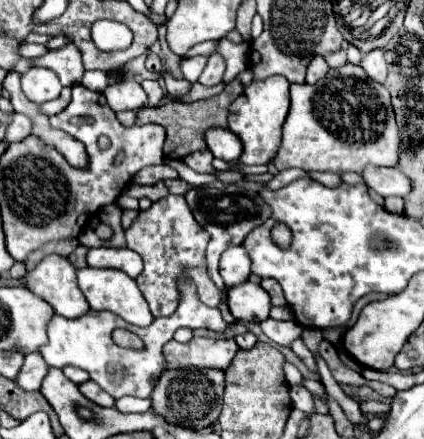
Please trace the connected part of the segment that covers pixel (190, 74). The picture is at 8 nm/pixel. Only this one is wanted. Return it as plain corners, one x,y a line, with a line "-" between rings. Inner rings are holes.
195,56
195,58
183,60
183,62
181,62
181,70
183,70
185,80
189,80
189,82
197,82
197,78
201,76
205,64
207,64
207,56

